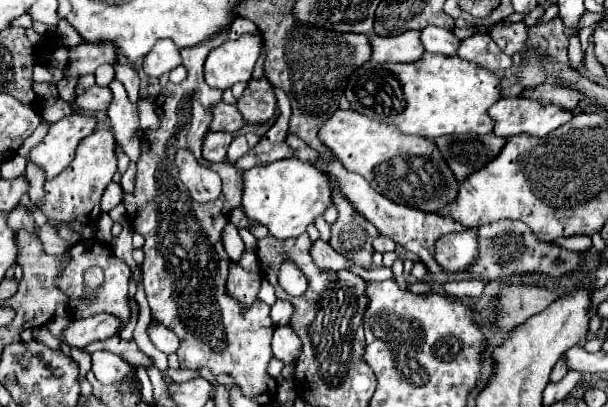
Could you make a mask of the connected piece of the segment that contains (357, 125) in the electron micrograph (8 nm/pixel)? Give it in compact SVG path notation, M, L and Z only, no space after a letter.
M337 110L321 126L319 138L349 172L361 174L393 202L419 208L421 212L439 212L445 204L455 202L459 182L433 140L403 134L395 126L375 122L355 110Z

